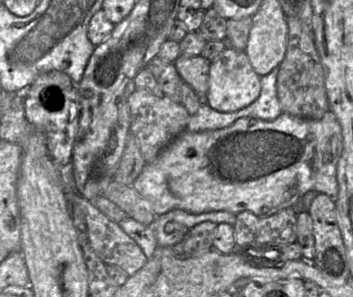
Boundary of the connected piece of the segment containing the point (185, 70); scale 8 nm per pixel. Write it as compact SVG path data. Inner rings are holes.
M180 55L173 64L182 81L189 84L198 96L206 94L209 87L209 60L202 56Z

